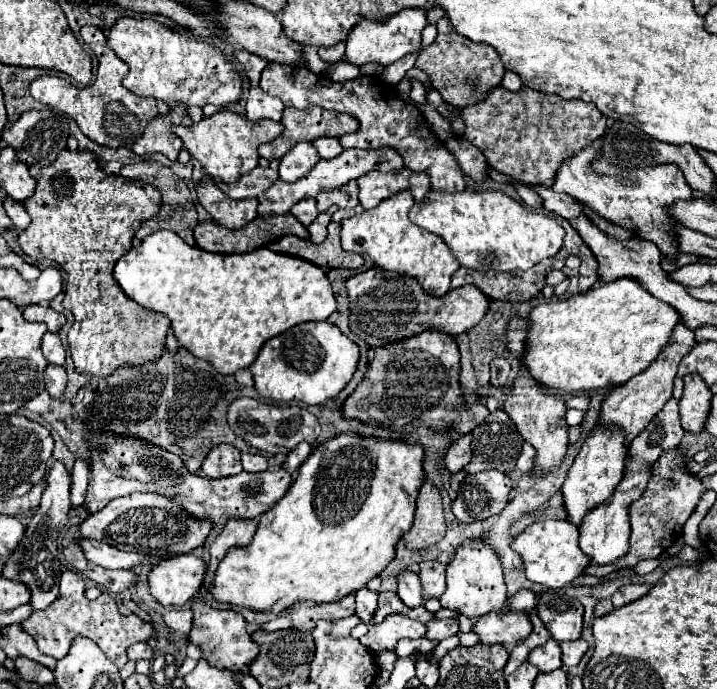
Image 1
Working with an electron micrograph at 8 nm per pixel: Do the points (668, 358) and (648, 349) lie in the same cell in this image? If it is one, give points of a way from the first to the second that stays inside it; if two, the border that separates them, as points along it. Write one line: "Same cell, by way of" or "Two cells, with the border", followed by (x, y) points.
Two cells, with the border (610, 388), (629, 382), (629, 379), (641, 374), (649, 365), (652, 365), (653, 361), (657, 360), (661, 349), (671, 340), (673, 329), (680, 320)

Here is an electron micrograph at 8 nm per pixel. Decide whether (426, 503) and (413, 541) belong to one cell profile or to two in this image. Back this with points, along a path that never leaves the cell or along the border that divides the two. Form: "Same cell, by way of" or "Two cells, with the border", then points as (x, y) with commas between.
Same cell, by way of (424, 522)

